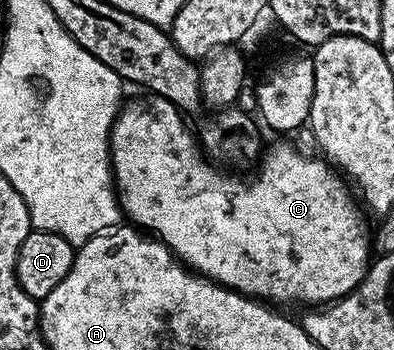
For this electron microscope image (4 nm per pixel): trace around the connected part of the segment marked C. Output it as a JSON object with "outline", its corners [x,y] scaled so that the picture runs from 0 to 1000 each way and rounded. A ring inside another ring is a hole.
{"outline":[[[376,266],[363,277],[368,283],[345,283],[338,294],[325,289],[307,303],[305,323],[294,331],[284,360],[287,386],[279,391],[279,414],[284,417],[284,509],[294,551],[305,560],[305,597],[322,623],[327,614],[338,626],[327,629],[348,651],[373,654],[378,663],[393,666],[406,691],[424,700],[447,737],[470,763],[495,774],[497,783],[541,797],[543,806],[558,809],[566,820],[579,820],[589,831],[609,831],[617,843],[637,843],[640,851],[662,860],[688,860],[701,871],[716,871],[711,866],[830,871],[865,854],[871,843],[888,840],[898,823],[914,814],[924,800],[924,783],[934,777],[939,760],[939,737],[934,740],[934,723],[939,726],[939,654],[934,660],[931,643],[924,640],[926,606],[919,600],[896,537],[878,520],[876,503],[855,489],[840,466],[812,449],[779,454],[756,423],[739,420],[731,409],[701,409],[683,431],[678,423],[668,434],[665,451],[657,457],[657,466],[662,463],[660,491],[642,511],[607,511],[599,503],[607,497],[571,494],[551,469],[523,451],[500,389],[490,377],[487,386],[477,377],[477,363],[467,354],[472,340],[457,309],[442,303],[429,283],[416,283],[406,271]],[[335,374],[355,374],[355,397],[345,397],[345,386]]]}

